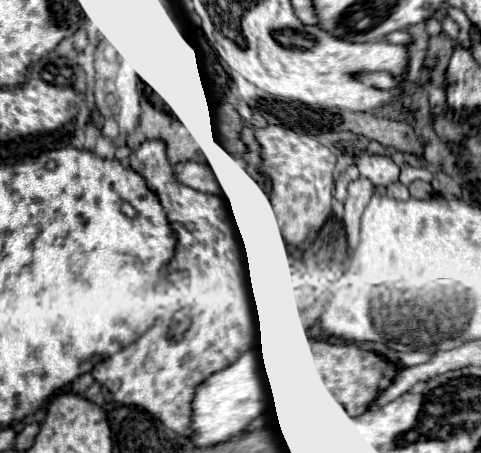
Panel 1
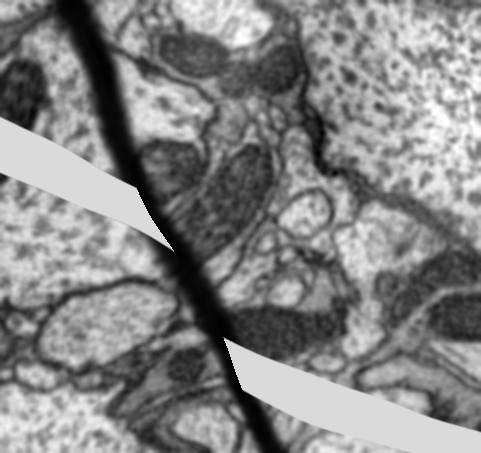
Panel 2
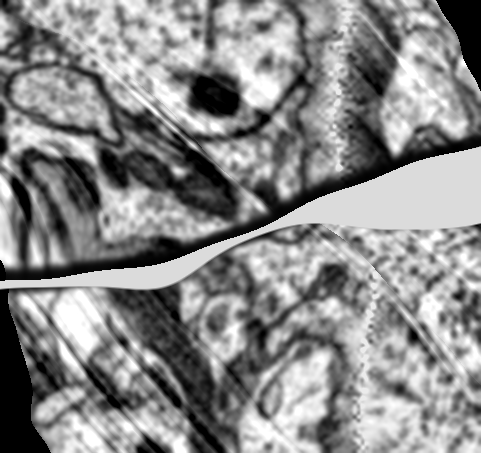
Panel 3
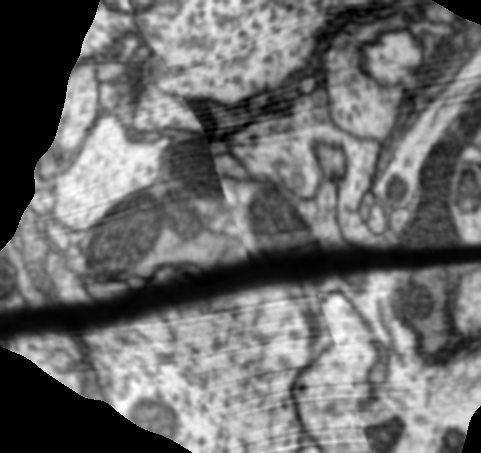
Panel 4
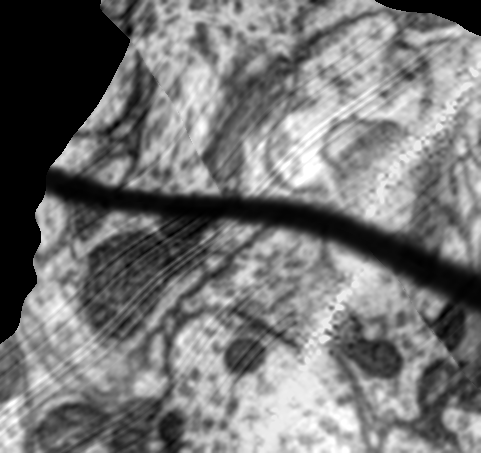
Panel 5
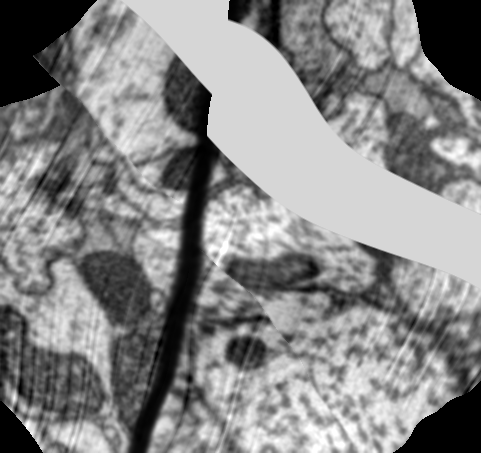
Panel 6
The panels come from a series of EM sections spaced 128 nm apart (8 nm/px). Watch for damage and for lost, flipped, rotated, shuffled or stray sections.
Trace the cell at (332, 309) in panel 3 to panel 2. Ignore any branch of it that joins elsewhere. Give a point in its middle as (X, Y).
(381, 239)

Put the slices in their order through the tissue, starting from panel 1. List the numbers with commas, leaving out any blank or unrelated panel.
1, 6, 5, 3, 4, 2

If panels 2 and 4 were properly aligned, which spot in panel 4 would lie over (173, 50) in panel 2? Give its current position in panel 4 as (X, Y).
(114, 249)

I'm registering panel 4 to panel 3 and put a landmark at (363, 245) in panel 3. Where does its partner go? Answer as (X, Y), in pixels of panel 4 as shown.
(266, 47)

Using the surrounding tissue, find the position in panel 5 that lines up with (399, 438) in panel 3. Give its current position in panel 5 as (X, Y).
(295, 10)

